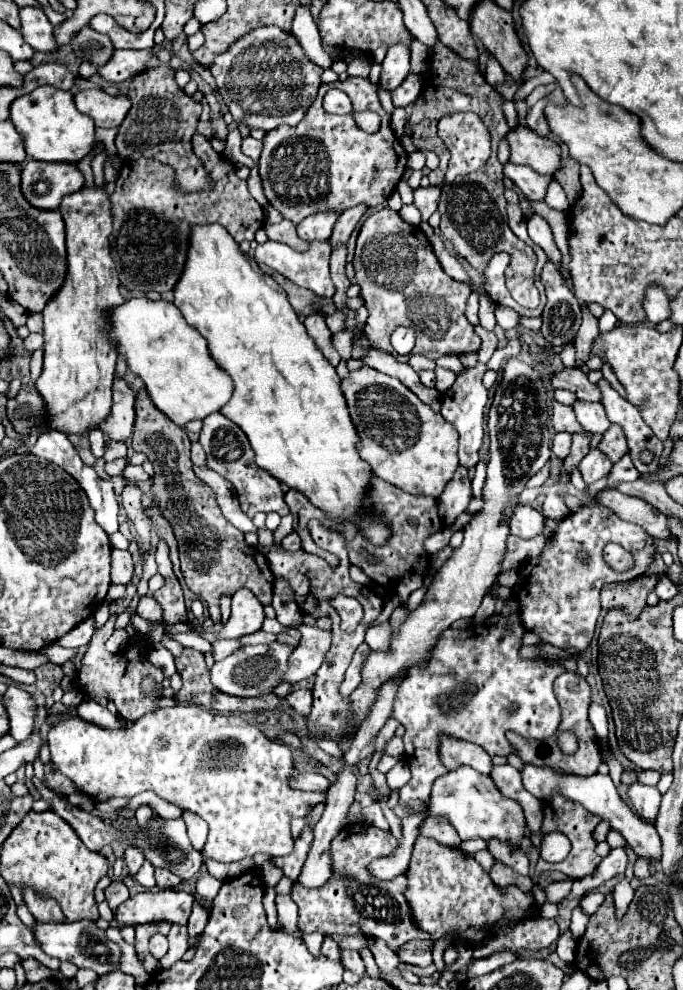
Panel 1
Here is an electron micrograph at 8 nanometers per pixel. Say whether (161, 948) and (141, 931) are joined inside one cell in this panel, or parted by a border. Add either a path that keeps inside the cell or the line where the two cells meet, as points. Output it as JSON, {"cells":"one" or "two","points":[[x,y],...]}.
{"cells":"two","points":[[150,958],[150,938],[152,938],[154,934],[167,935]]}

